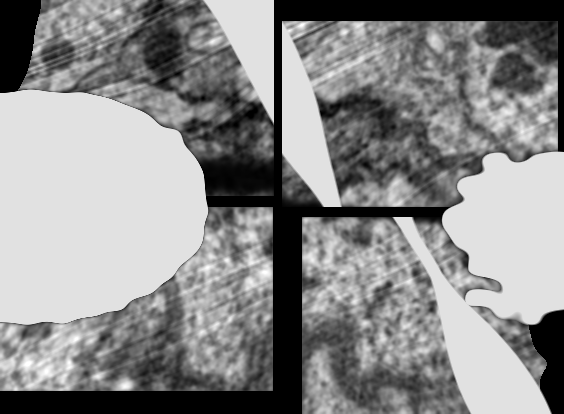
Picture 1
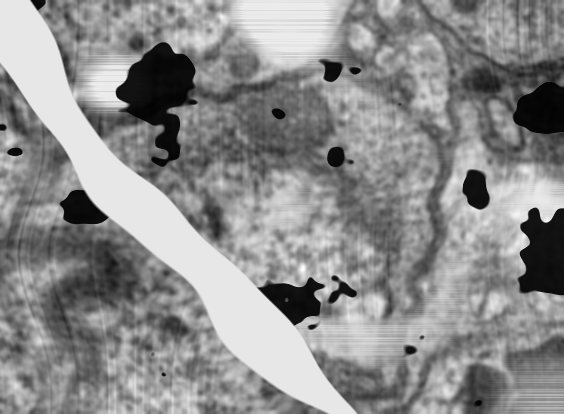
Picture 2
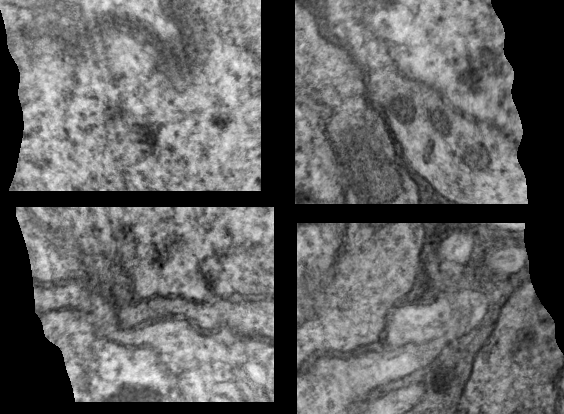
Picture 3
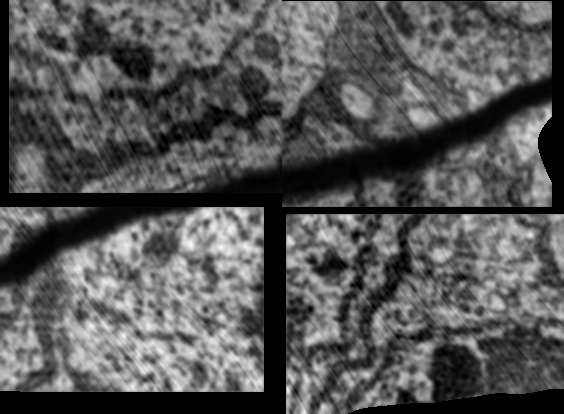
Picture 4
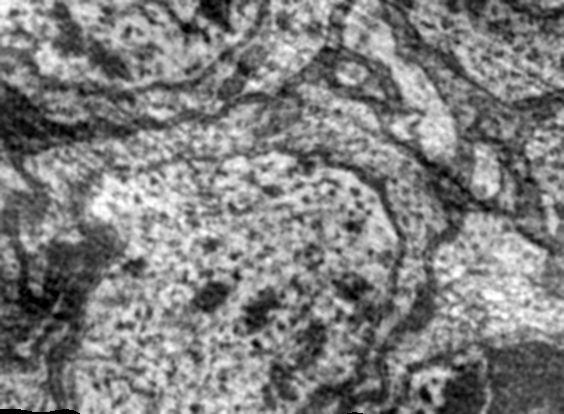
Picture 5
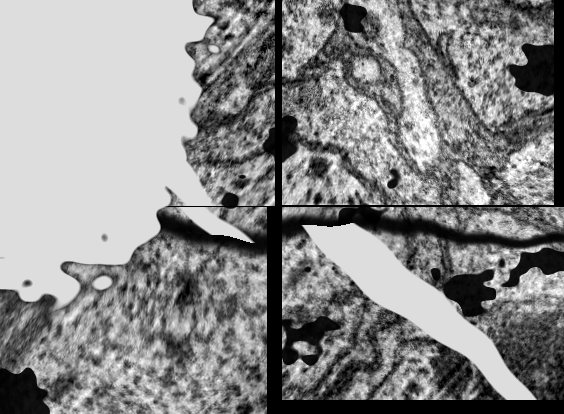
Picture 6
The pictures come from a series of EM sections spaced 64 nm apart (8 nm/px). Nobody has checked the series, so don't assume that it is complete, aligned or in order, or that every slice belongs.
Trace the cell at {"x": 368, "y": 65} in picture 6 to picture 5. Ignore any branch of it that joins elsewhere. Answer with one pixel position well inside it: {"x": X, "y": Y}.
{"x": 351, "y": 74}

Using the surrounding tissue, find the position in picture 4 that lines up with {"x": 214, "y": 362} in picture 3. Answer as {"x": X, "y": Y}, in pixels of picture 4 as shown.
{"x": 421, "y": 289}

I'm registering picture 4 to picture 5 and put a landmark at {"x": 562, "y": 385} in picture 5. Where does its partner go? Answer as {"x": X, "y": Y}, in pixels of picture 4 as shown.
{"x": 560, "y": 375}

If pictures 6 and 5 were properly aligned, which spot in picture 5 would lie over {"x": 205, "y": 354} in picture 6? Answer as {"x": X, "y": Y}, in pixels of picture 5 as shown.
{"x": 232, "y": 340}

